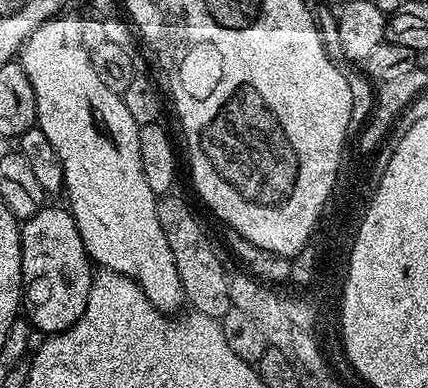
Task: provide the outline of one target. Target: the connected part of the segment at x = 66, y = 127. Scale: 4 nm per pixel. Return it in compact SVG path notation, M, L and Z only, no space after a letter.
M50 25L38 26L23 44L17 55L29 84L35 93L35 116L37 128L49 136L49 144L57 148L57 156L63 165L63 190L67 194L66 205L81 232L81 240L87 249L87 256L96 267L124 274L138 282L145 296L158 310L175 312L185 299L181 288L181 276L177 276L177 264L173 252L169 252L169 240L157 220L155 203L157 196L145 180L141 164L140 127L129 116L122 97L101 82L91 62L84 31L50 30Z

